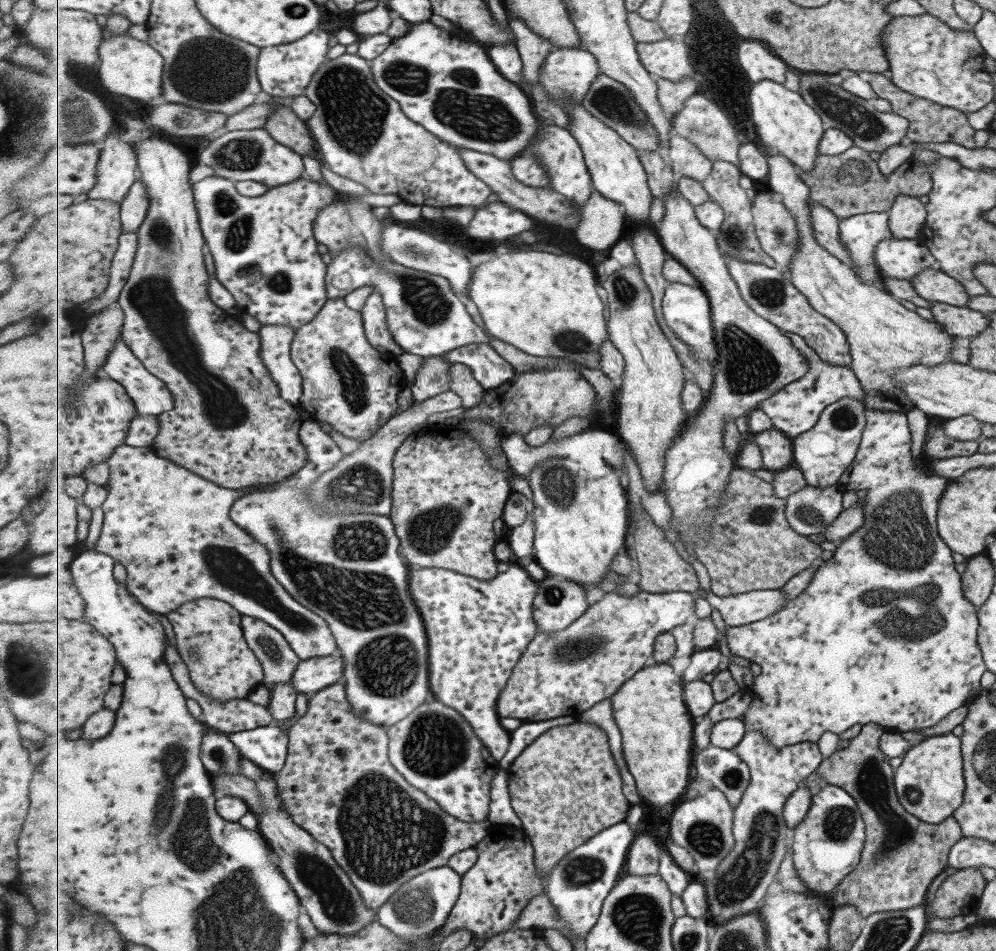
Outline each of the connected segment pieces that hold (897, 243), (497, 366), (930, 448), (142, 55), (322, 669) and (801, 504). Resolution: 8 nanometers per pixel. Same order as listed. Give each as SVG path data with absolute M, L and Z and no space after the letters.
M886 238L874 248L874 259L882 276L911 280L918 272L935 266L927 247L917 239Z
M475 343L455 348L447 354L440 355L449 363L460 363L472 368L474 377L489 391L501 386L505 381L515 377L517 372L511 364L489 343Z
M929 419L922 442L923 454L934 459L971 456L976 453L978 440L958 441L948 437L937 419Z
M131 34L111 35L111 38L104 38L98 54L100 68L97 74L105 88L109 88L115 94L137 98L152 107L163 101L161 96L166 91L163 80L167 65L162 54L153 45L143 40L135 40Z
M340 652L302 661L292 685L299 693L314 694L339 682L345 675L346 661Z
M808 484L803 491L791 495L786 500L787 522L801 536L808 537L823 533L825 528L841 513L841 490L837 490L835 485L819 488L818 485Z

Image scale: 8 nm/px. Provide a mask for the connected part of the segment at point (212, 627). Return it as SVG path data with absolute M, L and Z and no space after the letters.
M199 599L166 615L173 626L176 646L188 664L192 682L211 699L221 702L247 698L266 677L265 668L244 636L243 615L227 601Z

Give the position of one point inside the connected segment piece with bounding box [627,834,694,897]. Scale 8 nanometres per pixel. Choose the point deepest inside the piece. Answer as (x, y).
(645, 857)

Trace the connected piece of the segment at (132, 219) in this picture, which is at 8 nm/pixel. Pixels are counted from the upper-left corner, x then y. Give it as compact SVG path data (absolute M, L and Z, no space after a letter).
M139 176L122 202L122 230L124 232L138 232L148 215L149 207L150 196L142 177Z

